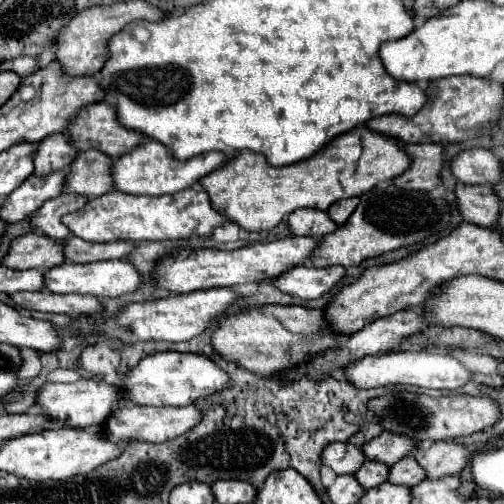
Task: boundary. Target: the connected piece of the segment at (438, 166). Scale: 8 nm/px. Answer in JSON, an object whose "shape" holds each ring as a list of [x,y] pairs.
{"shape":[[[406,144],[406,152],[412,158],[410,168],[394,180],[398,188],[406,190],[434,190],[436,186],[442,184],[442,166],[444,166],[444,146],[442,144]]]}

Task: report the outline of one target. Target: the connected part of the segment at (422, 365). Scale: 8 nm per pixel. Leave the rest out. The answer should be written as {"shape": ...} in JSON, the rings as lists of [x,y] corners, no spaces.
{"shape":[[[388,352],[380,356],[366,356],[356,364],[344,368],[344,378],[358,388],[376,388],[388,384],[414,384],[422,388],[442,388],[442,390],[458,390],[472,380],[474,372],[456,360],[448,352]]]}

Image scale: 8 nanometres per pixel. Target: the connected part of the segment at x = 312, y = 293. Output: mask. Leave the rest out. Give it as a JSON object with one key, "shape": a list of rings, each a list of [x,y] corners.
{"shape":[[[296,266],[294,270],[282,274],[282,278],[278,276],[274,284],[286,294],[298,296],[302,300],[310,300],[310,298],[322,298],[344,276],[346,276],[346,268],[342,266],[328,266],[328,268]]]}

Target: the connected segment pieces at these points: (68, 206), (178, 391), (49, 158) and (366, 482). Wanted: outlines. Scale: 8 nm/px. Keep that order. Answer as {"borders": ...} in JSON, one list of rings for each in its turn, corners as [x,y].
{"borders":[[[[60,194],[58,198],[52,198],[48,202],[44,202],[44,206],[38,210],[38,218],[32,218],[32,226],[36,230],[42,230],[42,234],[56,238],[56,240],[66,240],[70,238],[70,230],[66,230],[66,226],[62,224],[62,216],[68,212],[76,212],[82,206],[86,206],[86,196],[82,194]]],[[[156,352],[150,354],[146,358],[142,358],[142,362],[128,372],[126,380],[120,382],[120,386],[124,388],[124,400],[126,402],[134,402],[134,404],[150,404],[150,406],[188,406],[200,398],[206,398],[210,394],[216,394],[224,388],[230,386],[230,376],[208,356],[204,354],[194,354],[194,352]]],[[[52,134],[38,144],[34,156],[34,174],[46,176],[50,170],[66,170],[70,162],[74,162],[78,154],[70,150],[70,142],[66,142],[66,134]]],[[[366,460],[366,462],[362,464],[362,468],[360,468],[354,476],[356,476],[356,480],[362,484],[362,488],[368,490],[368,488],[374,488],[374,486],[386,482],[386,478],[388,478],[388,466],[380,464],[380,462],[370,462],[370,460]]]]}

